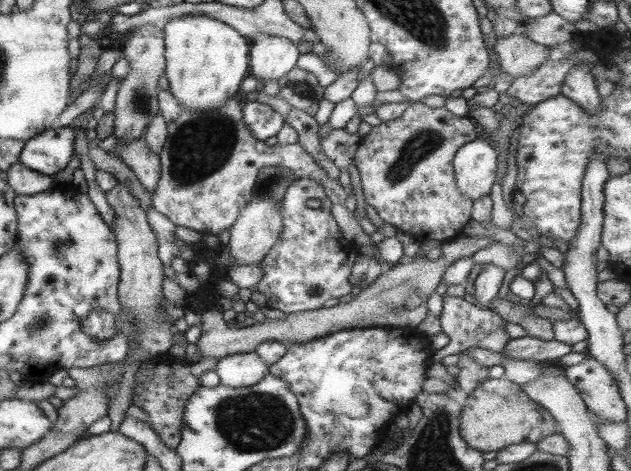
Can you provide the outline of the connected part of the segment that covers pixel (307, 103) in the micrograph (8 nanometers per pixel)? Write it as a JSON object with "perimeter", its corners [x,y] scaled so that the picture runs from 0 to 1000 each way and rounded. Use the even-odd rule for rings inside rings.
{"perimeter":[[[466,140],[439,174],[441,208],[453,214],[463,231],[498,248],[507,217],[513,210],[512,187],[504,183],[498,159]]]}

